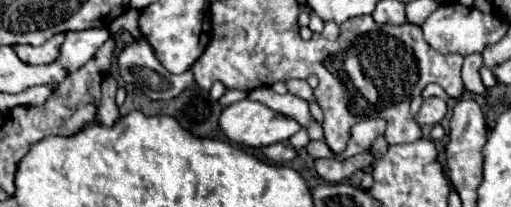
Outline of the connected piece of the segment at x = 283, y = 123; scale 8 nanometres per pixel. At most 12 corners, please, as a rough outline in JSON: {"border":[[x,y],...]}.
{"border":[[251,99],[225,107],[231,141],[267,147],[301,129],[295,119]]}

